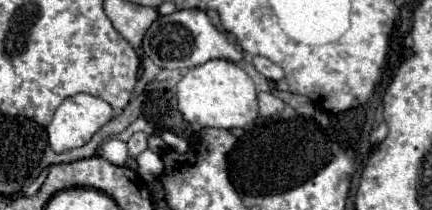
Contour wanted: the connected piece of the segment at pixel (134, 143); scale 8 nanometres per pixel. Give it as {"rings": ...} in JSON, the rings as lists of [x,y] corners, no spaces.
{"rings":[[[135,132],[135,134],[129,138],[127,146],[129,146],[129,156],[131,156],[131,158],[139,156],[139,152],[143,152],[143,150],[149,148],[149,134],[145,134],[145,132]]]}

